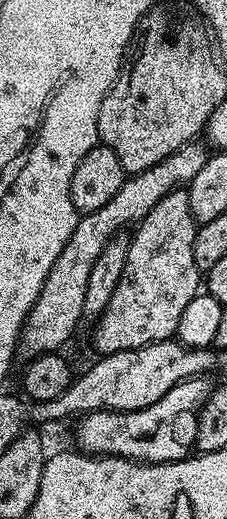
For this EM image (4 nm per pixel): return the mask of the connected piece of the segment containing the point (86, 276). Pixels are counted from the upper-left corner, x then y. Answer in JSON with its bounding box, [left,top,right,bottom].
[18,144,210,359]

